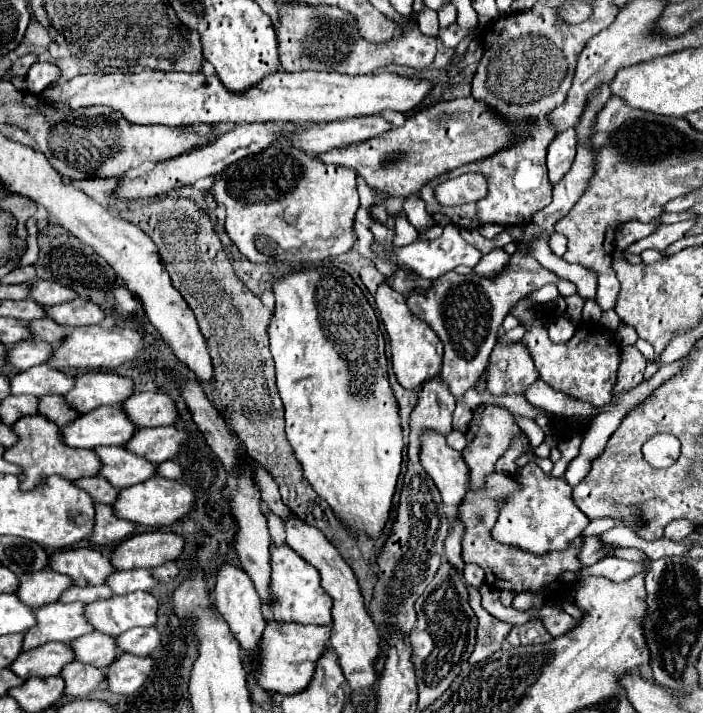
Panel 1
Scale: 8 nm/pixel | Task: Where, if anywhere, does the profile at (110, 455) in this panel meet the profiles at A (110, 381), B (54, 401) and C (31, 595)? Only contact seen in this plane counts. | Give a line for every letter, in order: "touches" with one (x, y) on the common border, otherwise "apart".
A: apart
B: apart
C: apart

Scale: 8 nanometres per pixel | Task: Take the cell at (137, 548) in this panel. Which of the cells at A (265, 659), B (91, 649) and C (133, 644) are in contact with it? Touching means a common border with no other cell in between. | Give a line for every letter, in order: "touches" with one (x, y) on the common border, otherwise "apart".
A: apart
B: apart
C: apart

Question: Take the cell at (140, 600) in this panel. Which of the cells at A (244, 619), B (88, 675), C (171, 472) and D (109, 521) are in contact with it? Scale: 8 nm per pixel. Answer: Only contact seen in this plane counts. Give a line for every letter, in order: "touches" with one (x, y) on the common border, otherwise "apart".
A: apart
B: apart
C: apart
D: apart

